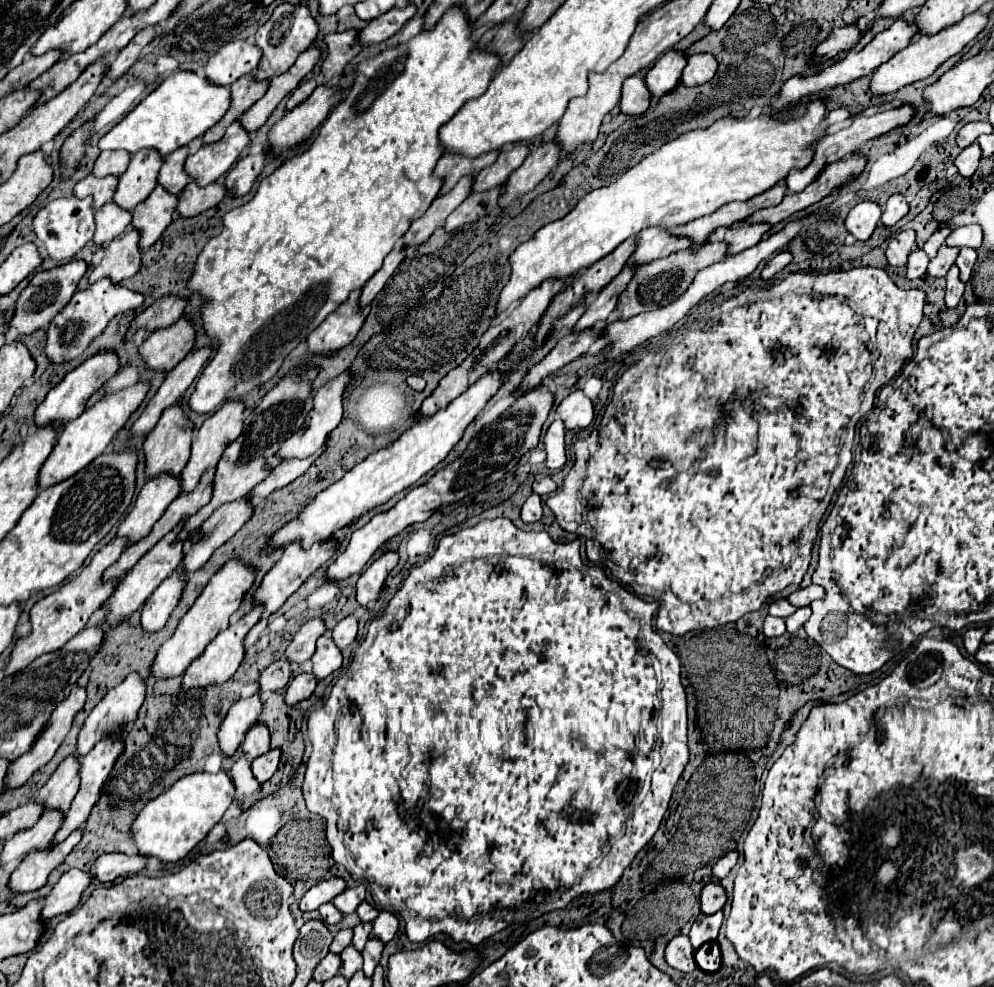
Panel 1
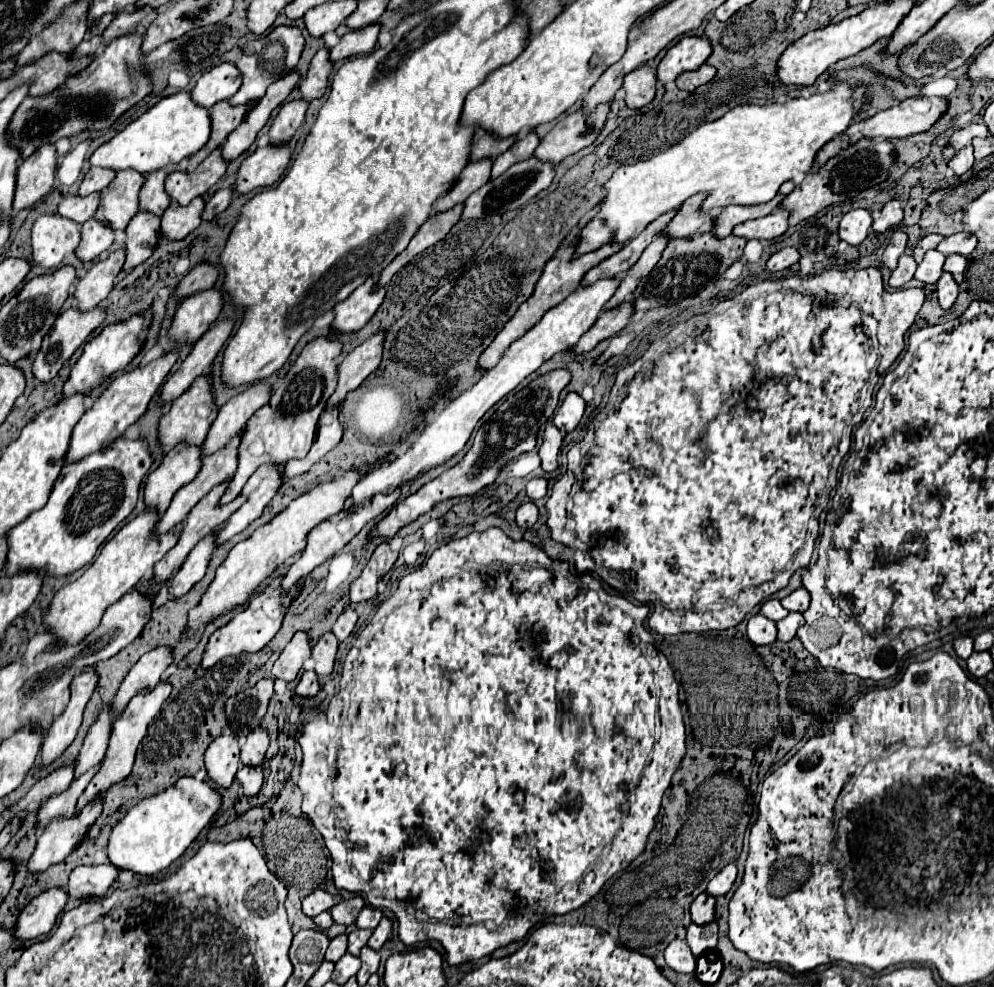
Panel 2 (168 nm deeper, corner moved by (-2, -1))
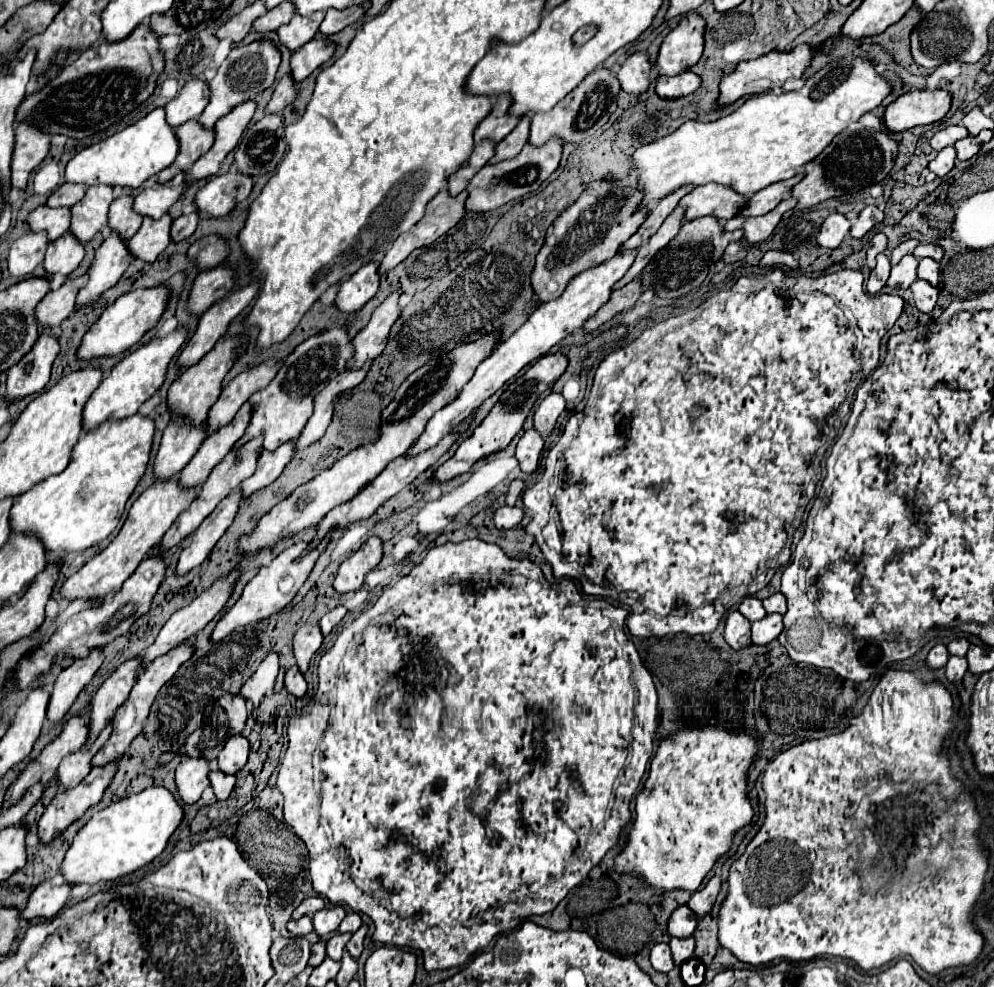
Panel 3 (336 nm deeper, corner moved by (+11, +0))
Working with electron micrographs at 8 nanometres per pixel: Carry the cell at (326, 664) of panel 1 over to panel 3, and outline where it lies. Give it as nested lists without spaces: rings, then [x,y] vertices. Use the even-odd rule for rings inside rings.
[[[303,626],[297,630],[293,638],[293,650],[295,650],[297,666],[301,672],[307,672],[313,654],[321,648],[321,642],[323,642],[323,634],[319,626]]]

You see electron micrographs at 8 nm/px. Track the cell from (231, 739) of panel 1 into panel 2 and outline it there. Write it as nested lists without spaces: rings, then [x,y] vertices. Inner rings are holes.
[[[224,731],[218,739],[214,739],[204,753],[206,773],[216,789],[226,789],[232,785],[234,775],[238,771],[238,763],[240,745],[238,739],[230,735],[230,731]]]

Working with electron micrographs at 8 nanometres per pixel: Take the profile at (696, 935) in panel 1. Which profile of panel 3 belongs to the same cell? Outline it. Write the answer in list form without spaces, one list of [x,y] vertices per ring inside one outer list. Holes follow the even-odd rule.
[[[689,936],[689,938],[671,938],[669,946],[671,946],[671,952],[673,952],[673,960],[679,966],[679,964],[683,964],[685,960],[689,960],[693,956],[695,938],[693,936]]]

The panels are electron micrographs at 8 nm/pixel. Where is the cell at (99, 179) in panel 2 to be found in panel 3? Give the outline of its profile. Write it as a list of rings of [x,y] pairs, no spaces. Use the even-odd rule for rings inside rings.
[[[65,182],[61,184],[47,200],[47,206],[55,208],[55,206],[73,206],[77,204],[87,192],[87,186],[77,186],[73,182]]]

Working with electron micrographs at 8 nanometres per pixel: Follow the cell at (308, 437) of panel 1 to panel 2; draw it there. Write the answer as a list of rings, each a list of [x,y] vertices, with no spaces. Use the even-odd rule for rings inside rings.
[[[380,331],[350,351],[338,369],[338,387],[328,399],[328,407],[340,405],[348,391],[354,391],[372,371],[378,369],[382,361],[382,345],[386,333]]]

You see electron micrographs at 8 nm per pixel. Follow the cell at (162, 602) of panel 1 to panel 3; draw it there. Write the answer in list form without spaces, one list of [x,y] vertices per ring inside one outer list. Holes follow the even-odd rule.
[[[239,490],[233,492],[223,502],[219,502],[217,510],[213,510],[209,514],[209,518],[205,518],[205,522],[201,522],[201,526],[191,534],[189,542],[181,550],[179,562],[175,566],[177,576],[183,576],[189,570],[193,570],[195,566],[203,564],[203,560],[209,556],[209,552],[213,550],[217,540],[225,534],[225,530],[233,522],[241,500],[243,500],[241,492]]]

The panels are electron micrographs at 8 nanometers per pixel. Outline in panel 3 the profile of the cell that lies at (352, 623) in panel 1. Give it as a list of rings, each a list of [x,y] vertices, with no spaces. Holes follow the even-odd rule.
[[[337,606],[337,608],[333,608],[331,612],[327,612],[323,618],[321,618],[321,622],[319,622],[319,626],[321,626],[321,632],[327,636],[341,620],[343,620],[343,616],[347,614],[347,610],[345,610],[345,606]]]

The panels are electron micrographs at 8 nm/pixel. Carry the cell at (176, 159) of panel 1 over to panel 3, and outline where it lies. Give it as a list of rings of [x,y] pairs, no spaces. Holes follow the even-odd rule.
[[[119,196],[109,208],[109,228],[129,240],[141,228],[141,214],[133,210],[133,196]]]

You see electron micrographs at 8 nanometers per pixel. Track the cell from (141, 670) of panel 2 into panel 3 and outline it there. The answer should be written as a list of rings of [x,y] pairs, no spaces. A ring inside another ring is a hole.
[[[229,574],[229,576],[225,576],[225,578],[219,578],[207,592],[203,592],[201,596],[197,596],[189,606],[177,610],[177,612],[165,622],[165,626],[161,628],[159,636],[155,638],[155,642],[153,642],[153,644],[147,648],[147,652],[143,654],[145,662],[141,662],[141,670],[145,670],[145,666],[147,666],[153,658],[159,658],[159,656],[167,654],[171,648],[179,646],[187,636],[193,636],[193,634],[197,634],[197,632],[201,632],[201,630],[213,620],[213,616],[223,608],[223,604],[225,604],[227,598],[231,596],[233,584],[235,584],[235,574]]]

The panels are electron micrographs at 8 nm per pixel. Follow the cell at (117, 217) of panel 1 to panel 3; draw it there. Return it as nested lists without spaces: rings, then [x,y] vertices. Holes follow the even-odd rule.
[[[71,232],[57,238],[57,242],[51,242],[45,254],[45,270],[47,274],[71,274],[83,260],[85,246],[79,238],[73,238]]]

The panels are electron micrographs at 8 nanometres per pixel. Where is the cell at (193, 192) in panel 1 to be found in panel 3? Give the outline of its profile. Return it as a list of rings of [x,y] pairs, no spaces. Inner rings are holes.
[[[165,214],[159,220],[145,218],[139,232],[127,242],[131,254],[145,262],[155,262],[157,256],[171,242],[171,224],[173,224],[173,218],[169,214]]]

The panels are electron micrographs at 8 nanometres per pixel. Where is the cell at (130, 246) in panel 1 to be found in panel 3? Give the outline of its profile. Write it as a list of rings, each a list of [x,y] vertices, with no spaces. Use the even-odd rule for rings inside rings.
[[[83,274],[75,280],[67,280],[59,290],[49,292],[37,306],[37,320],[41,328],[55,328],[59,326],[73,310],[75,310],[75,298],[81,286],[89,280],[89,274]]]

